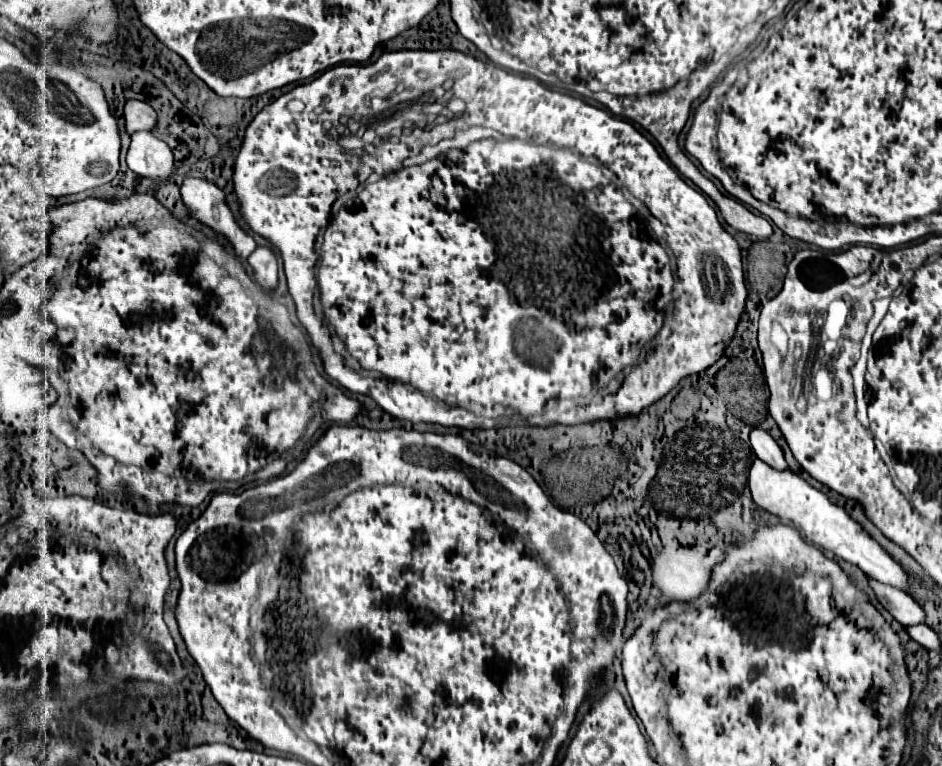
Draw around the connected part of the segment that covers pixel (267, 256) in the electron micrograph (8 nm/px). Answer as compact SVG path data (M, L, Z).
M257 247L249 255L249 265L255 271L255 281L265 287L273 289L277 285L277 255L269 247Z

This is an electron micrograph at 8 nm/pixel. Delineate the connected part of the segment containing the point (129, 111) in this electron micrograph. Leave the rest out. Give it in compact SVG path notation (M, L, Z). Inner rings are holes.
M129 99L125 103L125 129L129 135L135 131L141 131L141 129L151 131L155 127L155 123L157 123L157 113L145 101Z

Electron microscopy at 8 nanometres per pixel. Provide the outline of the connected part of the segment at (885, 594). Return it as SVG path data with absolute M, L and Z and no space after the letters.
M869 579L871 581L871 587L873 591L877 593L881 605L905 627L911 627L911 625L919 625L919 623L925 623L925 611L923 607L907 593L903 591L897 591L889 585L883 585L883 583L877 583L875 579Z

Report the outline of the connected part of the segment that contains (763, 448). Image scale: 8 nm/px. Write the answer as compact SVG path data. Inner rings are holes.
M753 427L753 431L751 431L751 447L753 447L755 455L761 457L761 461L769 463L773 469L787 469L781 447L777 445L777 441L765 429Z

